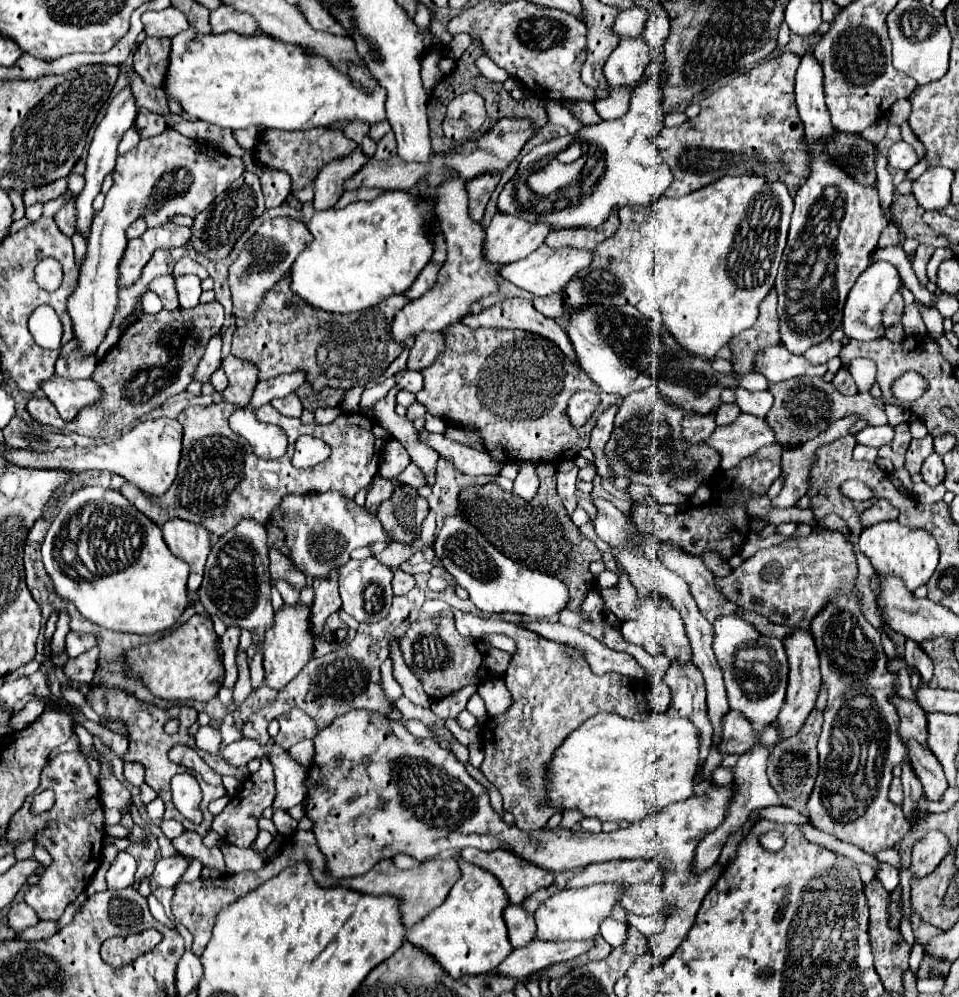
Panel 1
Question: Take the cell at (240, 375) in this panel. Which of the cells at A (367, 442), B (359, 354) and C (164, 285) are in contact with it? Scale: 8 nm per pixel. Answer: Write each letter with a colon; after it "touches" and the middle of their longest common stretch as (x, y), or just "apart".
A: touches (231, 402)
B: touches (250, 361)
C: apart

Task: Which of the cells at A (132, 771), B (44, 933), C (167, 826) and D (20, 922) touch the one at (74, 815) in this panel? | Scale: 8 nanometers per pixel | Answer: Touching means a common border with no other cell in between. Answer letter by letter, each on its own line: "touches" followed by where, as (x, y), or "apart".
A: apart
B: touches (49, 919)
C: apart
D: touches (33, 909)

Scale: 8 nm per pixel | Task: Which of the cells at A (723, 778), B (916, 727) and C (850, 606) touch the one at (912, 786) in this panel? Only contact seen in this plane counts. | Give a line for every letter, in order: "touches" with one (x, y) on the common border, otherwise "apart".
A: apart
B: apart
C: touches (904, 812)

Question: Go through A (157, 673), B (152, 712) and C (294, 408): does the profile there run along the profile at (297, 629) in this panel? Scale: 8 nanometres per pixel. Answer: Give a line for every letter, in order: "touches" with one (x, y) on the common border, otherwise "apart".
A: apart
B: apart
C: apart

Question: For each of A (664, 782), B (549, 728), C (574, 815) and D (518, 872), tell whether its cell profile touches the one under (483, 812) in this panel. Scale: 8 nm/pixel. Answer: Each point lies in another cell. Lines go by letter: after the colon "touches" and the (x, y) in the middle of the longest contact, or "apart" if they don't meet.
A: touches (663, 807)
B: touches (528, 831)
C: touches (567, 827)
D: touches (512, 853)

